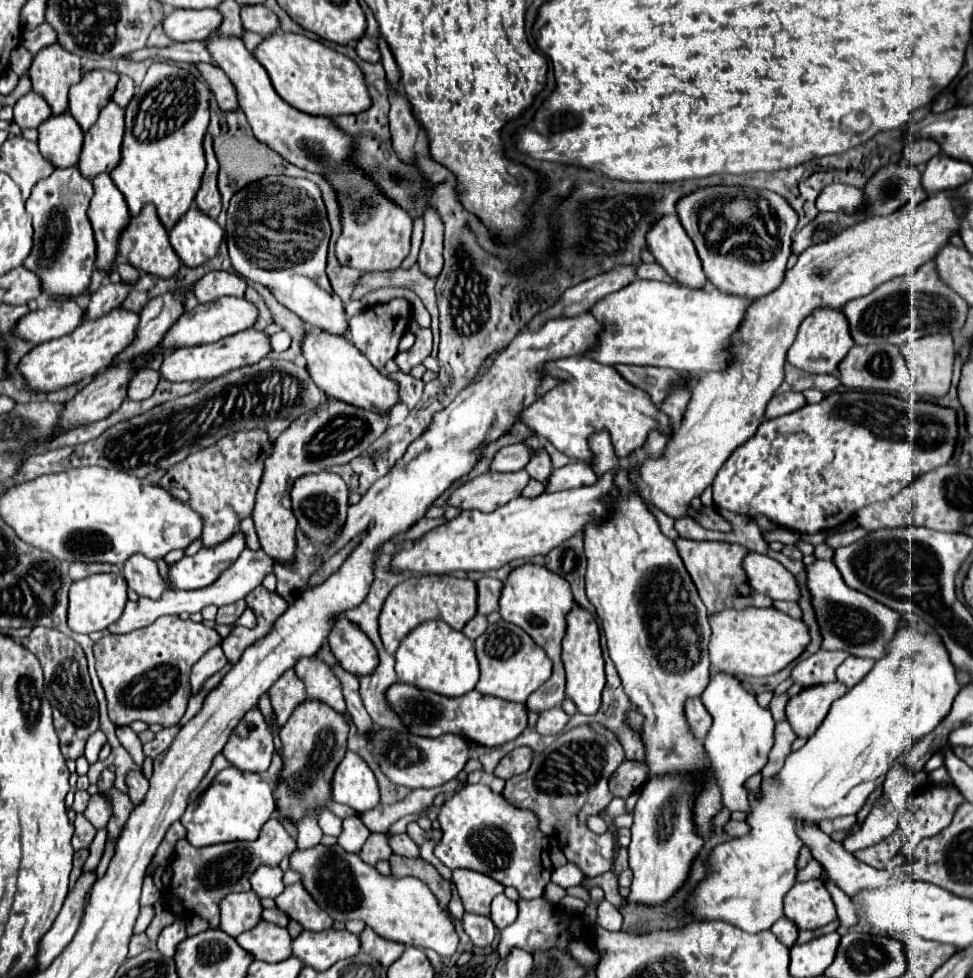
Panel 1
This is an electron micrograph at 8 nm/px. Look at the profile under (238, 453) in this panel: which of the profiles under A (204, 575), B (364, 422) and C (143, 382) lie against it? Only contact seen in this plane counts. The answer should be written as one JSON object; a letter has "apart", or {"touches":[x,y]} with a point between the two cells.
{"A":{"touches":[221,543]},"B":{"touches":[260,480]},"C":"apart"}

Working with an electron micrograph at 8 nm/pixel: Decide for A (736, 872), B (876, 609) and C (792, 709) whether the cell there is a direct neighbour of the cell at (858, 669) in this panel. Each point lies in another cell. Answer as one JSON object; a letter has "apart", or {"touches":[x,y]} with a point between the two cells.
{"A":{"touches":[864,676]},"B":{"touches":[863,656]},"C":{"touches":[842,683]}}

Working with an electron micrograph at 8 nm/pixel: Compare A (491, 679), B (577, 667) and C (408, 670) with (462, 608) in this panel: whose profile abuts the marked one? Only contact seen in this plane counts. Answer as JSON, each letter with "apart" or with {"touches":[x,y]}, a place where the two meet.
{"A":"apart","B":"apart","C":{"touches":[424,622]}}

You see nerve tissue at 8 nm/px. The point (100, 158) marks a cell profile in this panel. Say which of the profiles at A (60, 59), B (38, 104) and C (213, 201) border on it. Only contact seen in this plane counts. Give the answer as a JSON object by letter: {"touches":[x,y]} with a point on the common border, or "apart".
{"A":"apart","B":"apart","C":"apart"}

